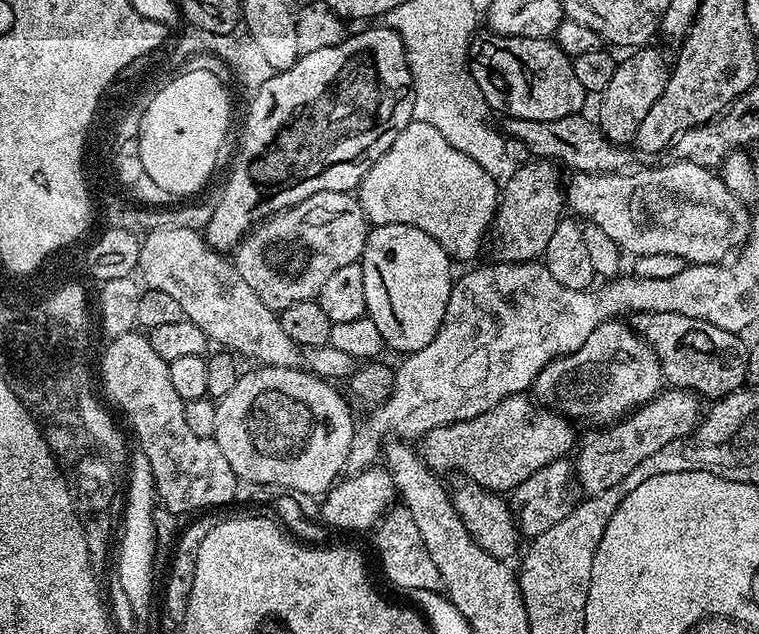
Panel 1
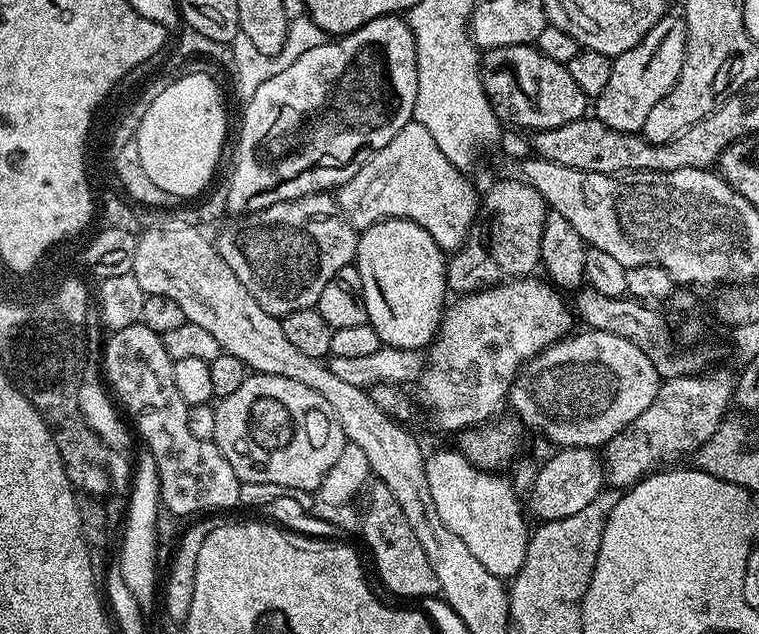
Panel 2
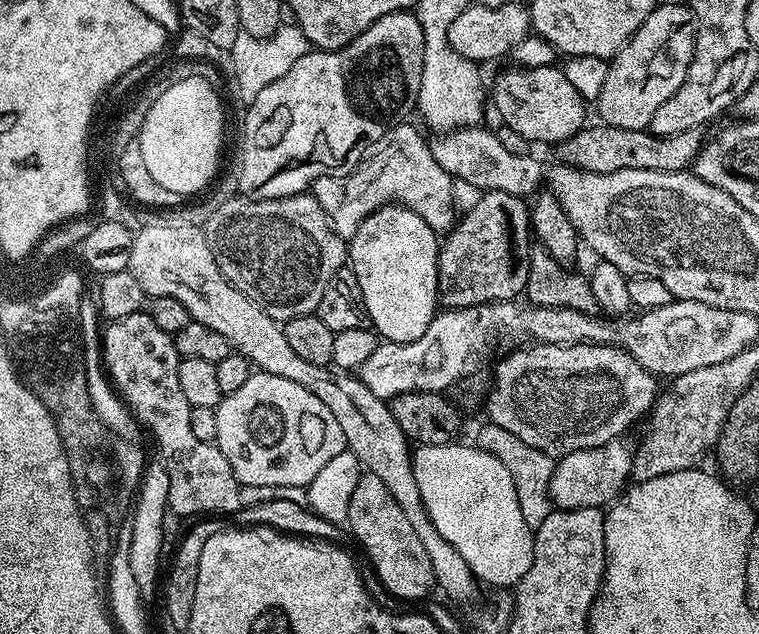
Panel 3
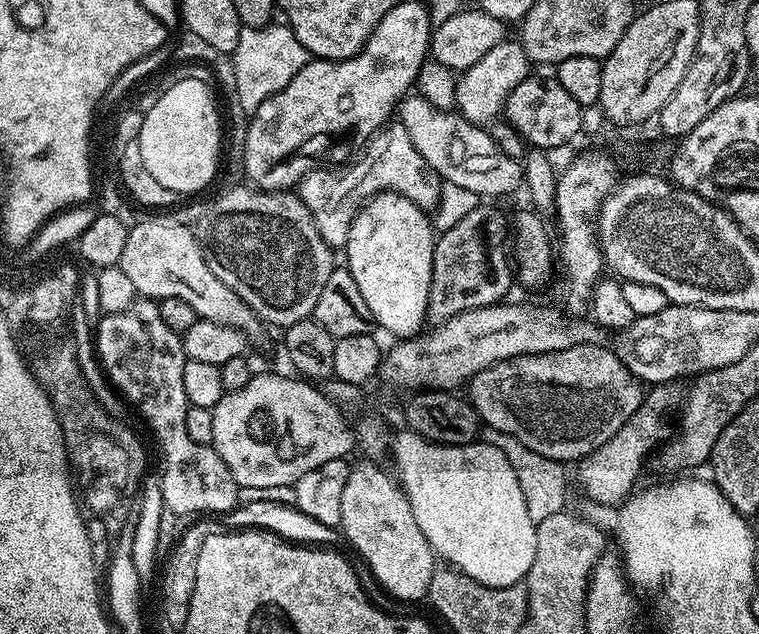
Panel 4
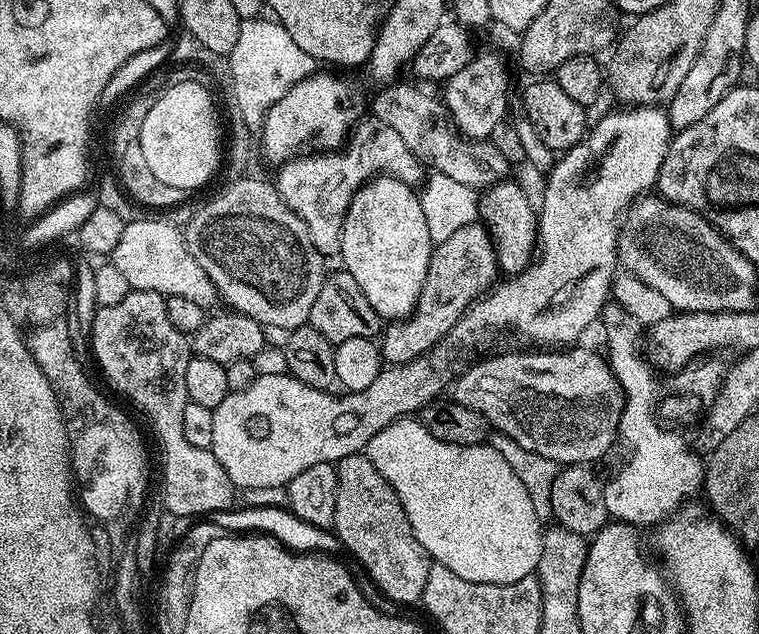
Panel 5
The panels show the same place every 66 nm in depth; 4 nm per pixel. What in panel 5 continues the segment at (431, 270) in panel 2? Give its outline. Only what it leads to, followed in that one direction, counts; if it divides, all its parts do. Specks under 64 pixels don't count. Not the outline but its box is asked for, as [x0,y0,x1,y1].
[340,176,433,321]

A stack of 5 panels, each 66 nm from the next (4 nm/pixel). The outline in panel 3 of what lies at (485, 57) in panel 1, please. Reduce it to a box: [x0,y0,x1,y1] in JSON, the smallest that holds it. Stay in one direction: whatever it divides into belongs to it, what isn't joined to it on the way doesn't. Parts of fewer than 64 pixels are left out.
[490,65,586,145]

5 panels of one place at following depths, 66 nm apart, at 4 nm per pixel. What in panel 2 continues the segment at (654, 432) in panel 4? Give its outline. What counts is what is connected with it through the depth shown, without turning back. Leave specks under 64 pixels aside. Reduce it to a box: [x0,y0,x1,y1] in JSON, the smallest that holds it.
[526,448,605,521]

